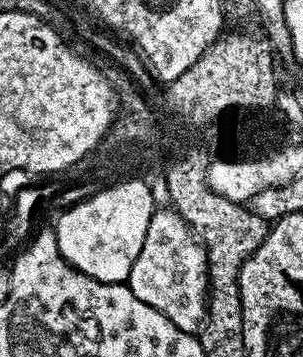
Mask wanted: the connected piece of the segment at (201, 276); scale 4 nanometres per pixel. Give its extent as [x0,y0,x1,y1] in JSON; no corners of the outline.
[126,208,209,335]

